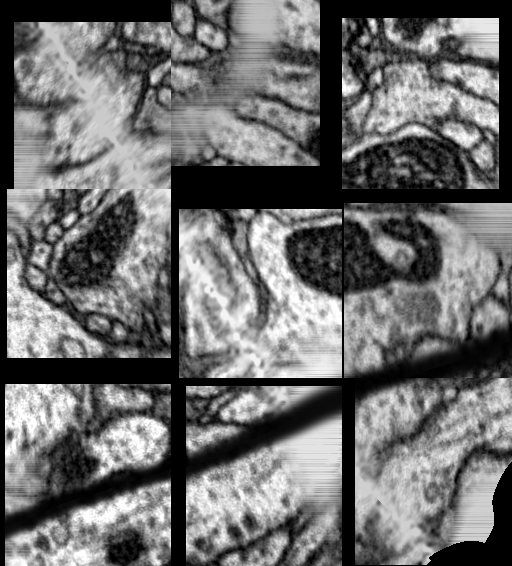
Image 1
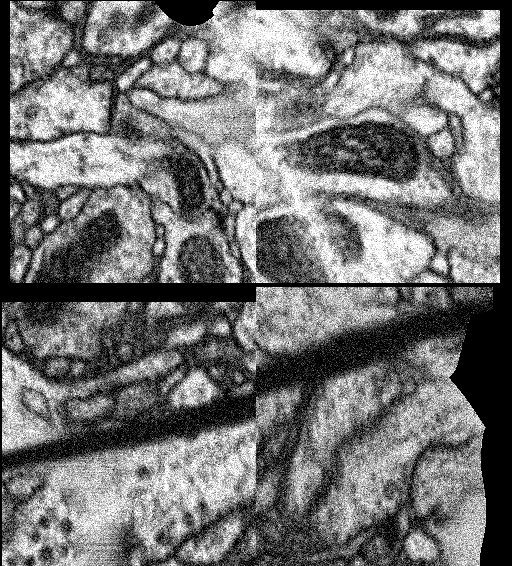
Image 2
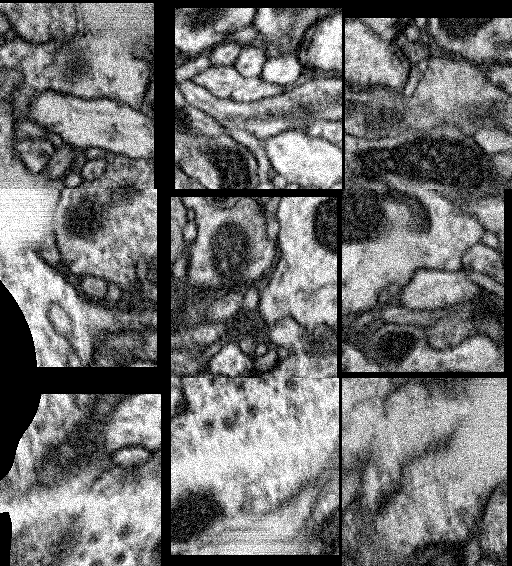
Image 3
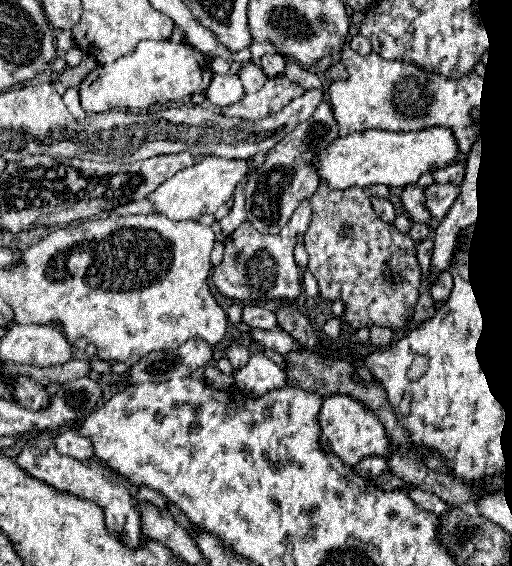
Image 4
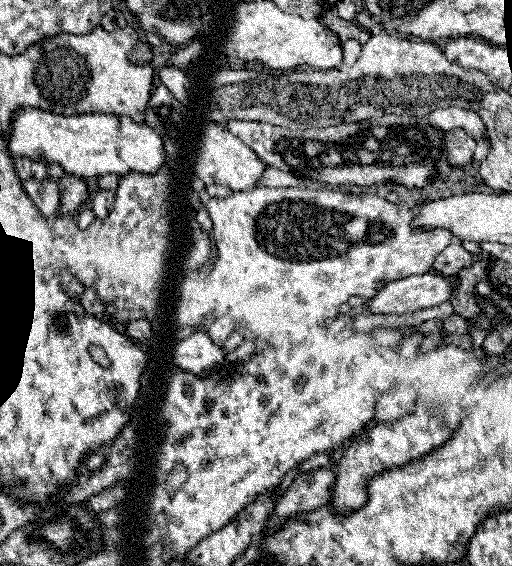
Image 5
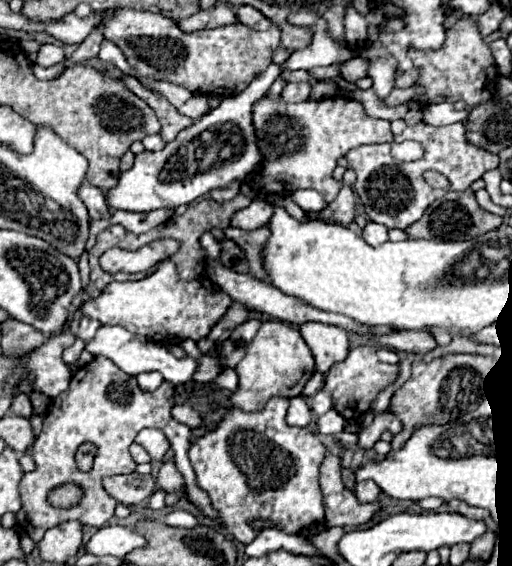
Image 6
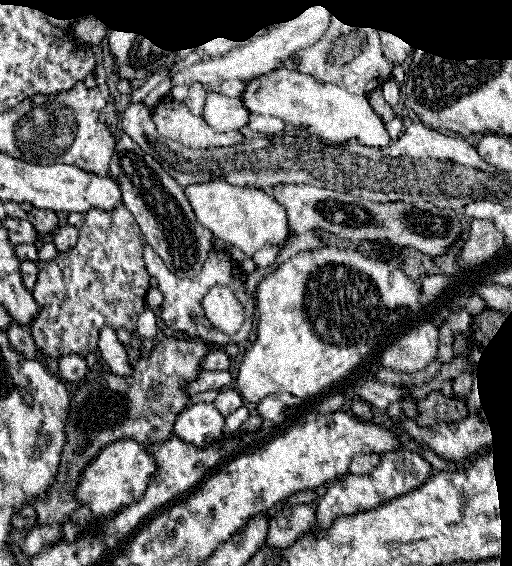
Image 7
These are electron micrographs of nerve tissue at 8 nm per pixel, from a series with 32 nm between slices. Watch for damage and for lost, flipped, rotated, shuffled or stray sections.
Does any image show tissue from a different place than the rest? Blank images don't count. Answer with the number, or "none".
6

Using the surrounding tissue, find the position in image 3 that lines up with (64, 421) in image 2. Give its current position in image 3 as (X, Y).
(88, 350)

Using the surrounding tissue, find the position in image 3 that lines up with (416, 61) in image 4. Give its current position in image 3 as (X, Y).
(71, 29)

